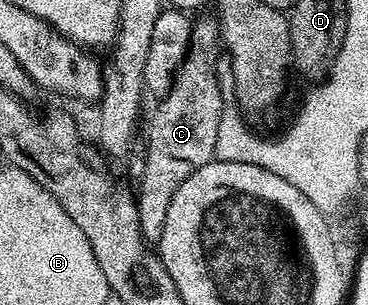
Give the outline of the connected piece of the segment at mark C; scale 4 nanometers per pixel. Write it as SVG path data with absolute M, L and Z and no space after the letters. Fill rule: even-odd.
M197 18L192 23L190 48L172 75L170 92L159 100L151 118L151 131L147 134L145 148L147 167L144 178L137 182L139 223L143 238L149 244L157 244L161 240L165 216L169 216L169 204L177 188L181 188L181 184L189 180L197 168L215 158L217 128L221 124L225 95L217 78L219 56L223 54L220 23L211 18Z

